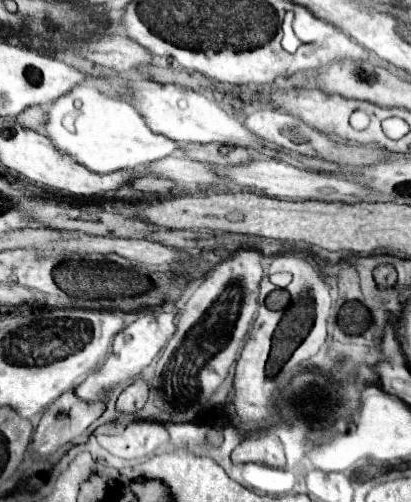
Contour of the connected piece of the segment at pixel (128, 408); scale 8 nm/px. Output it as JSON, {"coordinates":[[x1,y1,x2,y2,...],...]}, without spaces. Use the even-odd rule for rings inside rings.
{"coordinates":[[136,379,132,385,128,385,120,393,118,403,116,403,118,411,122,411,122,413,136,413,148,401,148,391,150,391,148,383,144,379]]}

